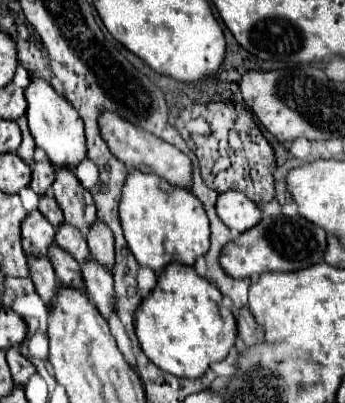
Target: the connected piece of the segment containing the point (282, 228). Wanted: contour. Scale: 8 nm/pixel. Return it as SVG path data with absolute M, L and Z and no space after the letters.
M264 216L254 228L242 232L226 244L220 254L220 266L230 278L258 278L264 272L296 272L322 262L326 252L326 232L316 224L294 216Z

